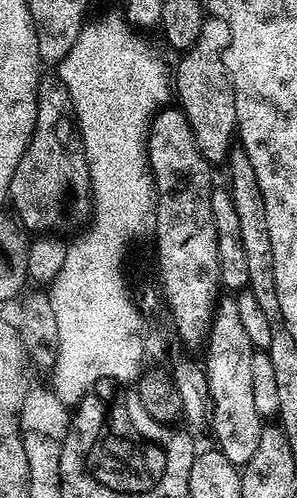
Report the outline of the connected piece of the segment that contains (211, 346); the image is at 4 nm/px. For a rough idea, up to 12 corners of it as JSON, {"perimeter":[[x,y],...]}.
{"perimeter":[[235,298],[215,304],[202,358],[215,446],[254,457],[262,418]]}

